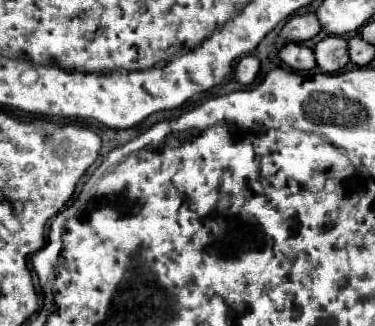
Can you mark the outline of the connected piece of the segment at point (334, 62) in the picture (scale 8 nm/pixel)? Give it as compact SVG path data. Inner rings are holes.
M338 35L326 37L326 39L316 43L314 55L316 55L318 67L322 71L336 73L336 71L344 69L348 65L348 61L350 61L350 57L348 57L348 41L338 37Z

